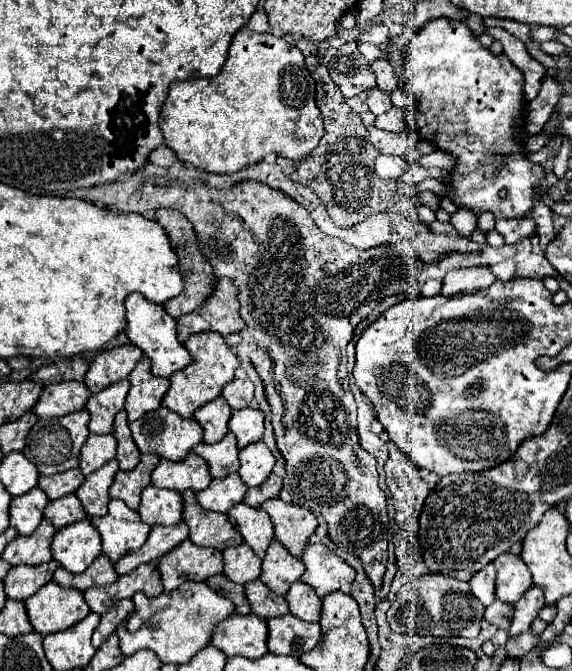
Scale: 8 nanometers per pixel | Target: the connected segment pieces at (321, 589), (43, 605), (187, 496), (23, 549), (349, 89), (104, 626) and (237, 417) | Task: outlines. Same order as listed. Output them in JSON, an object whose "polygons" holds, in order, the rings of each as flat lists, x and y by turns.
{"polygons":[[[323,543,307,545,301,559,305,563,305,573,301,581,313,587,319,597,337,591,341,589,341,585,355,579,355,569,351,569,341,557,331,553]],[[51,581,51,585,43,585,35,597,29,597,25,601,25,609,33,629,43,637,79,623,89,613,81,591,57,587,55,581]],[[183,491,183,521,189,527,189,539,199,547,223,551,243,543,243,537,227,521,227,515,203,509,191,491]],[[43,519,39,527,31,535,19,535,15,537,3,551,1,559,5,559,9,565,41,565,51,561,51,541,53,541,55,529,53,525]],[[345,43,335,55,333,59,329,61,327,65,329,69,329,75,331,79,337,83,337,87,343,91,343,97,353,97,353,95,359,95,361,91,367,91,367,89,373,89,375,87,375,73,371,71,371,63,363,57,363,53,359,51,357,43]],[[123,599,115,607,111,607,105,615,101,615,101,623,95,629,95,633,93,633,93,647,95,649,99,649,107,641,107,637,111,633,115,633,117,625,131,613,131,609,133,609,133,601,131,599]],[[245,407,241,411,231,413,229,425,231,425,231,433,235,433,235,437,237,437,237,447,239,449,247,447,249,443,261,441,261,437,263,437,263,419,265,419,263,411,251,409,251,407]]]}

